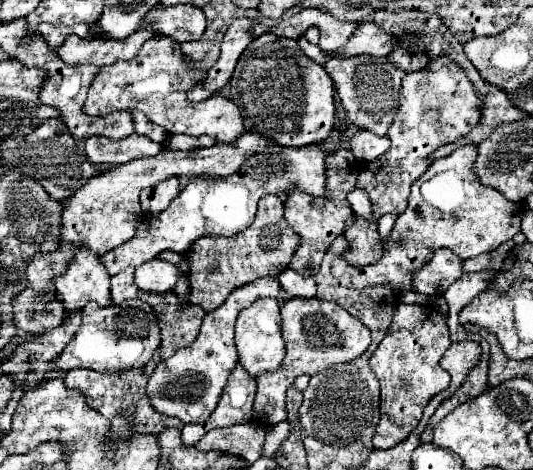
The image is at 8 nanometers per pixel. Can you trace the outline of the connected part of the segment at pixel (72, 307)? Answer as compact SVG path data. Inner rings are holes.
M81 247L67 273L55 279L55 287L65 305L67 315L81 311L89 301L97 301L101 307L109 307L109 279L111 275L99 263L99 257Z

